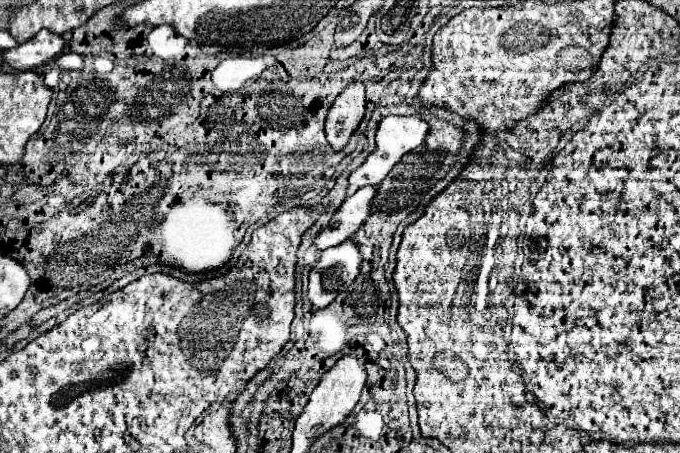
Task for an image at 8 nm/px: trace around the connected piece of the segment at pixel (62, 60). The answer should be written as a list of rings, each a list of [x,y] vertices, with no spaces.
[[[60,54],[56,60],[50,60],[44,64],[44,68],[64,68],[64,70],[80,70],[82,68],[82,58],[78,54]]]

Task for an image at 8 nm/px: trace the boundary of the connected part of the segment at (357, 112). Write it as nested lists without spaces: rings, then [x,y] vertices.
[[[350,82],[340,92],[340,96],[336,96],[326,116],[326,138],[334,150],[344,148],[344,144],[364,118],[364,108],[366,100],[362,82]]]

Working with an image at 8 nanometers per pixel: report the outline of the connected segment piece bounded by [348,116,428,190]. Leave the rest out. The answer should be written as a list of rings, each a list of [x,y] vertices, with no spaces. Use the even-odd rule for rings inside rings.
[[[386,116],[376,130],[376,150],[366,156],[366,160],[350,174],[348,182],[352,190],[358,190],[362,186],[376,186],[384,180],[384,176],[392,170],[392,166],[408,152],[418,148],[428,132],[428,122],[420,116]]]

